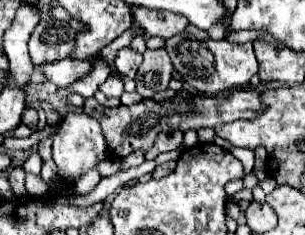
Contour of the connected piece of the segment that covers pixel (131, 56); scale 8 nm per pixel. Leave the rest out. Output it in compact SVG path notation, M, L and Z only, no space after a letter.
M121 48L117 52L117 58L115 58L115 68L119 72L123 72L125 76L135 78L135 72L137 72L141 60L143 60L143 54L139 54L139 52L131 50L131 48Z

